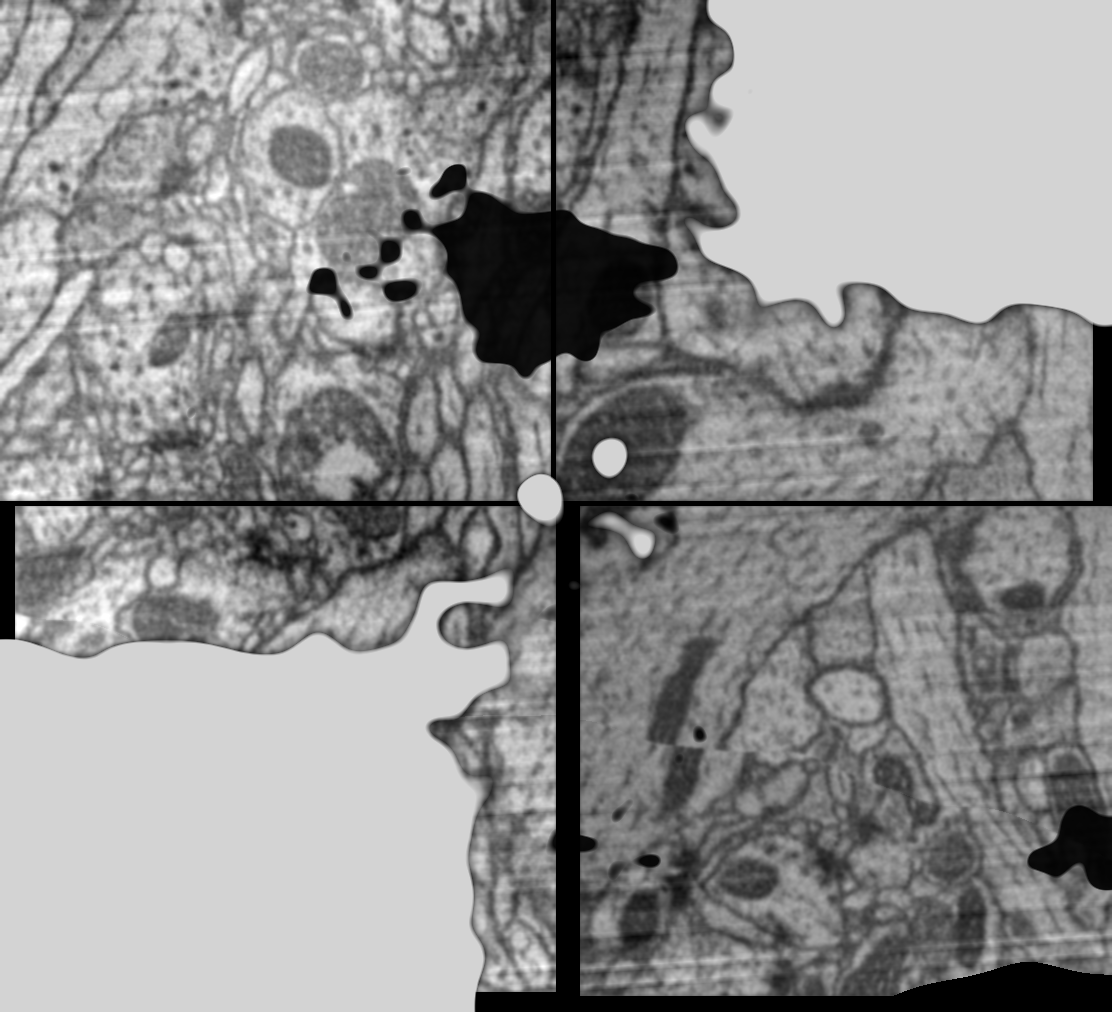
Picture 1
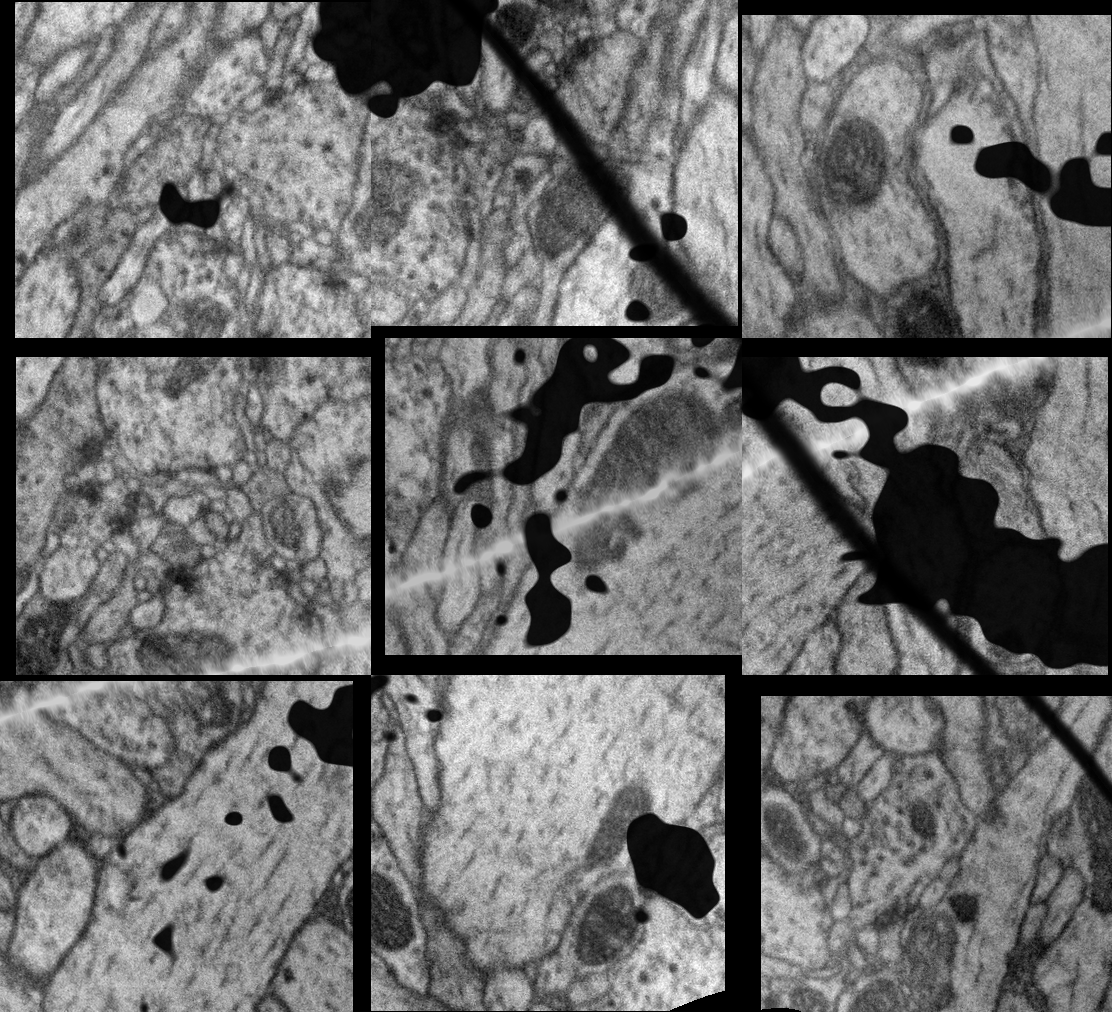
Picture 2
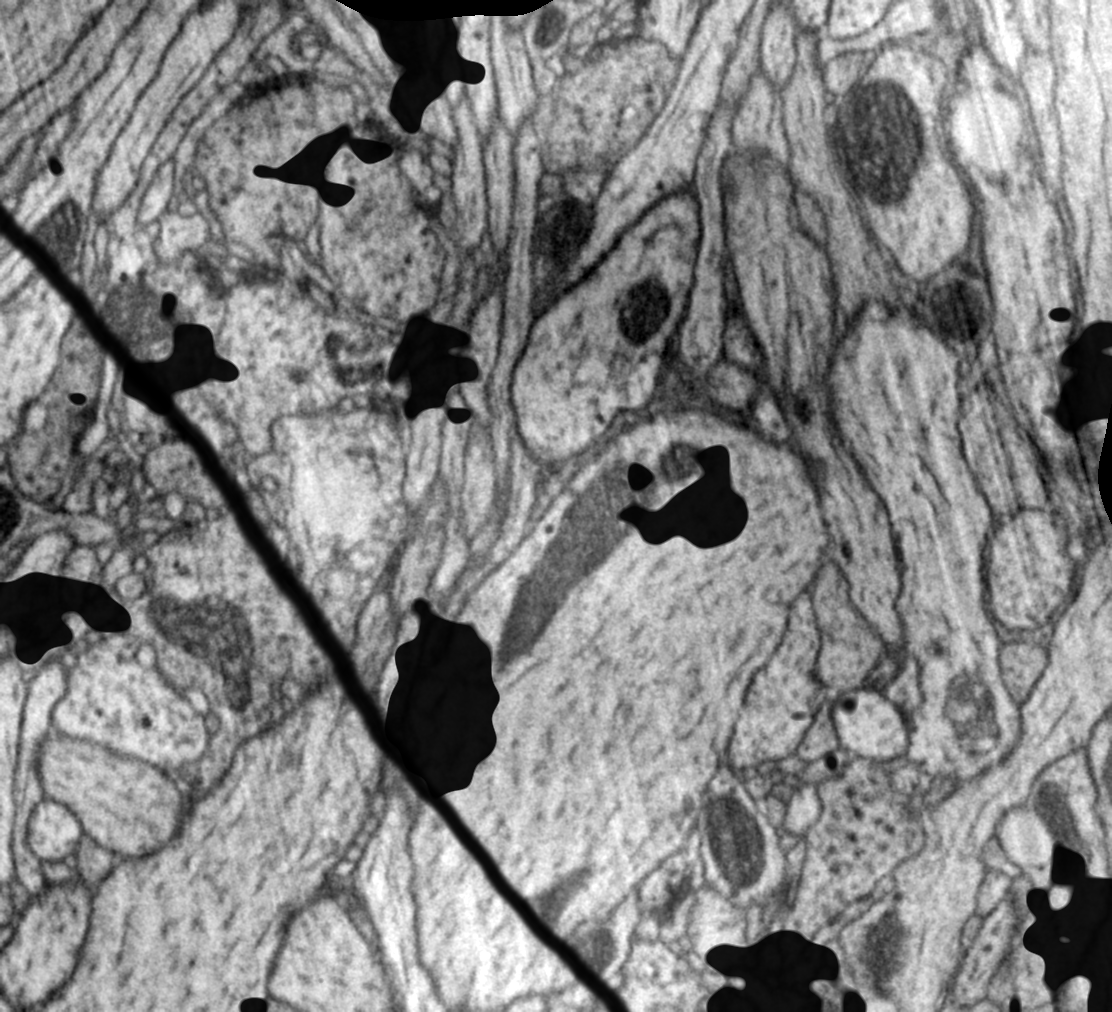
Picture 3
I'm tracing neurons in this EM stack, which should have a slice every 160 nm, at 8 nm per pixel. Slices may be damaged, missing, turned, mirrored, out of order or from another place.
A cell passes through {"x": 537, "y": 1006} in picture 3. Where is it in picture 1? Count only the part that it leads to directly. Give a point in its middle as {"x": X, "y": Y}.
{"x": 525, "y": 949}

